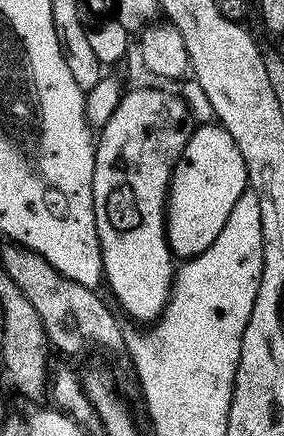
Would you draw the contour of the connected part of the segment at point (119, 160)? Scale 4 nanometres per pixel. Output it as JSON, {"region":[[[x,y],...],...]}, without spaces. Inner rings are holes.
{"region":[[[138,87],[123,94],[112,117],[96,135],[94,172],[92,173],[92,201],[96,217],[96,233],[102,250],[102,274],[105,286],[110,286],[118,303],[135,319],[135,324],[150,325],[162,316],[174,285],[176,259],[166,240],[166,201],[174,166],[184,153],[184,145],[195,129],[181,94],[161,91],[158,87]]]}

